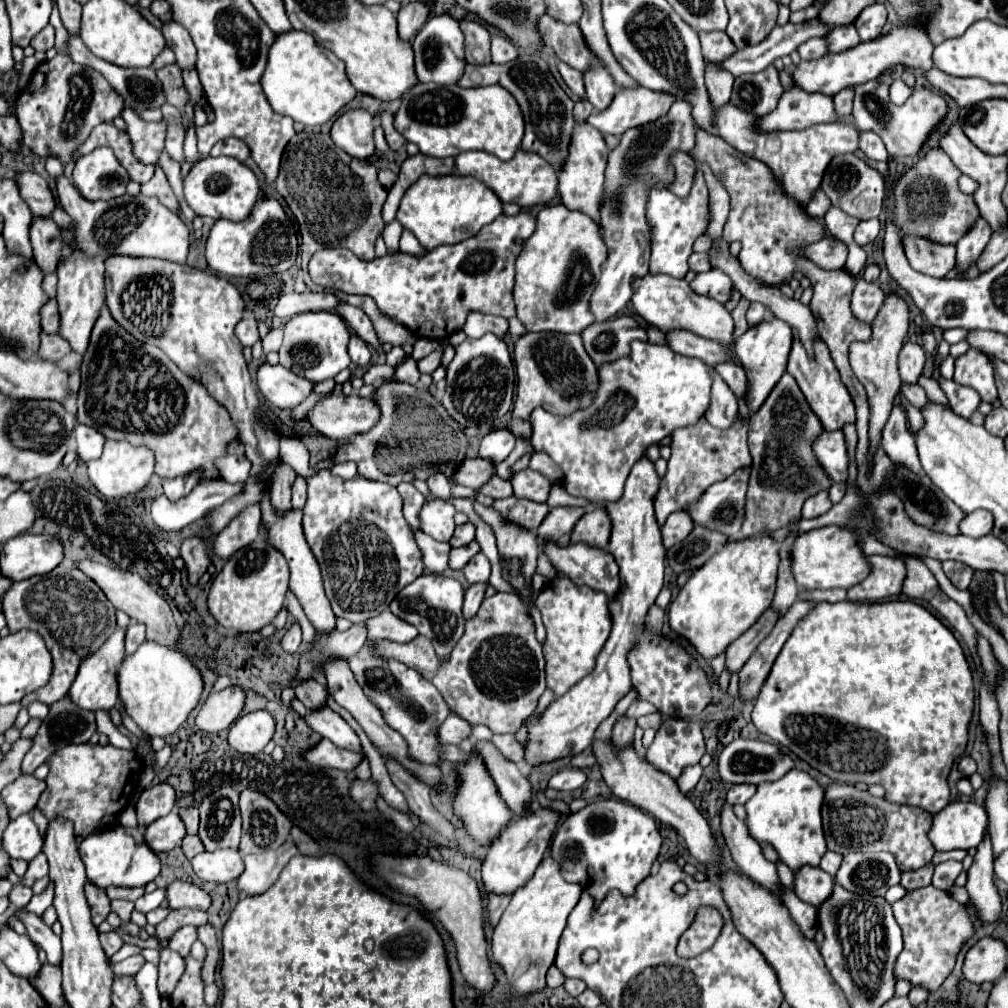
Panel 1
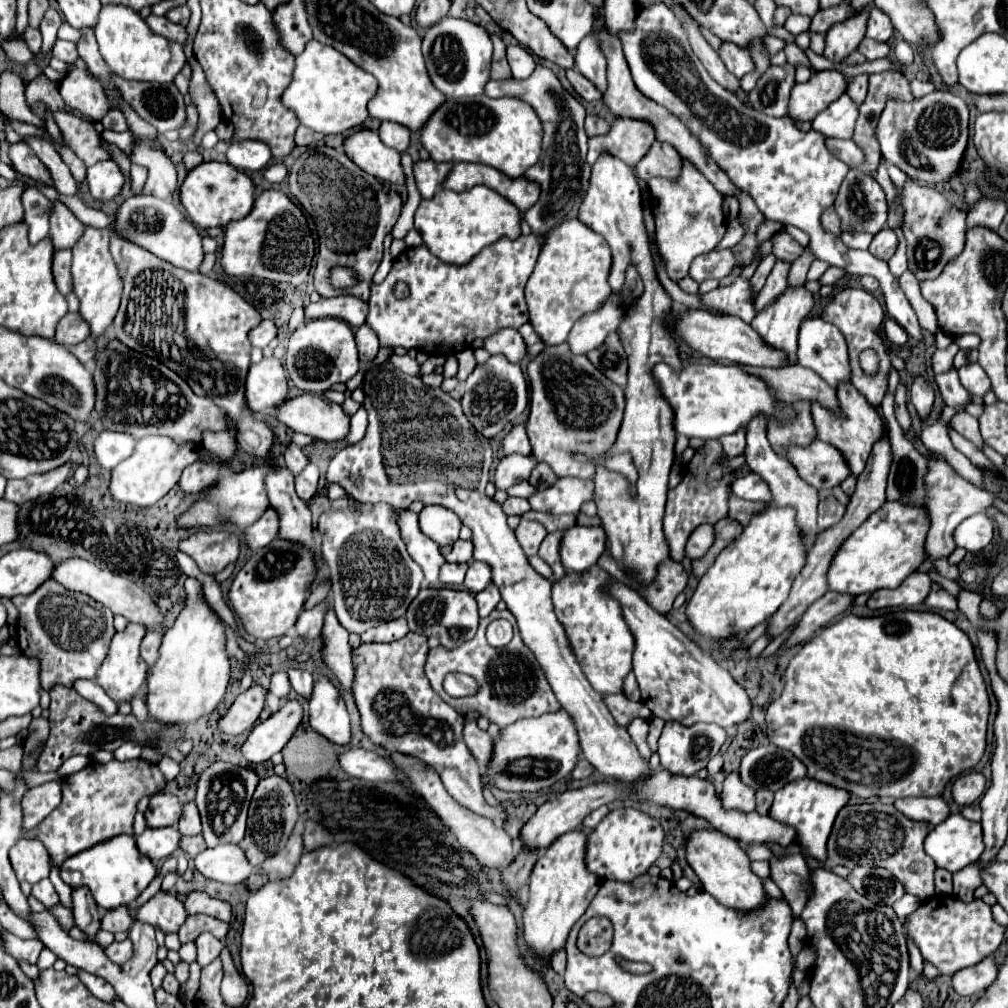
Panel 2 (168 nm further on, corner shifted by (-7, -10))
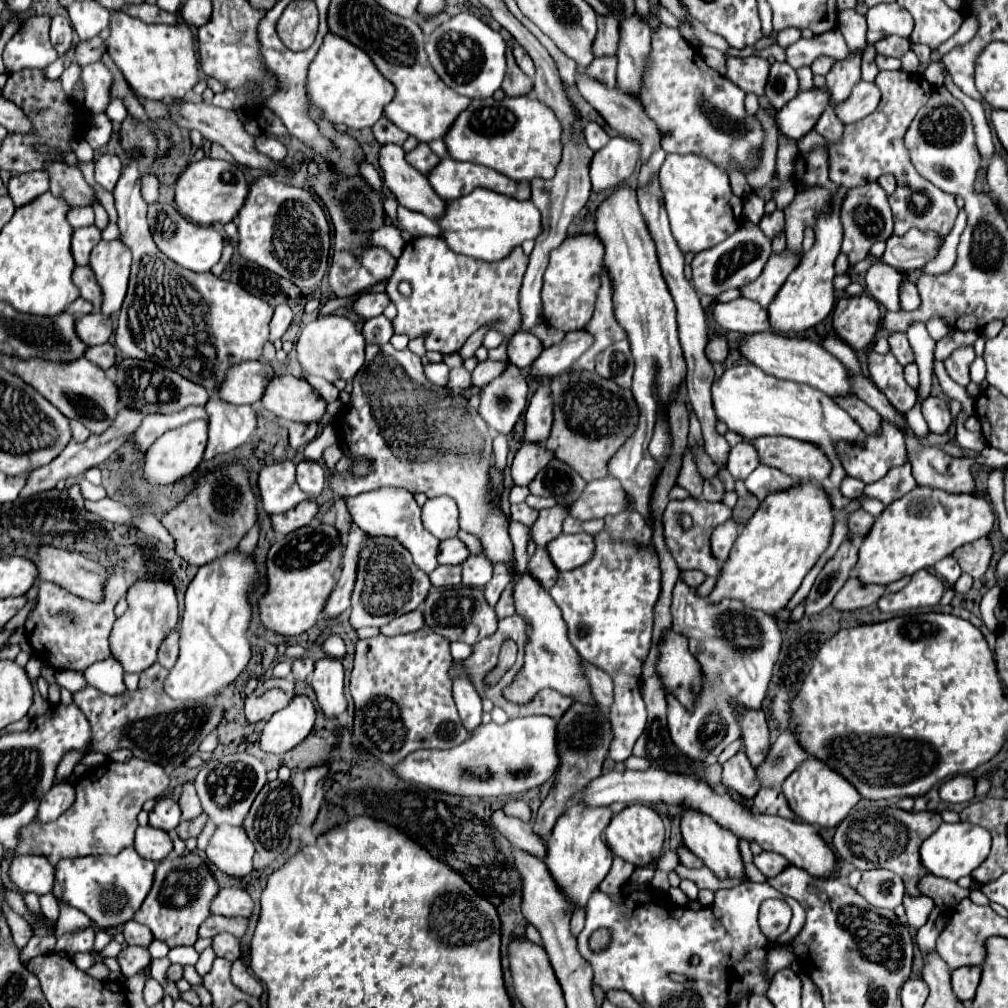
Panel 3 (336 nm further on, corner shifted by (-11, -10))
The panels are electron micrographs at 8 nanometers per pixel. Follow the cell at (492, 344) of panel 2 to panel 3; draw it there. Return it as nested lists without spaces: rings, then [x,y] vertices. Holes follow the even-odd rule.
[[[529,332],[513,334],[509,344],[507,344],[509,362],[515,364],[521,370],[527,370],[537,360],[541,350],[543,350],[541,340],[537,336],[533,336],[533,334],[529,334]]]

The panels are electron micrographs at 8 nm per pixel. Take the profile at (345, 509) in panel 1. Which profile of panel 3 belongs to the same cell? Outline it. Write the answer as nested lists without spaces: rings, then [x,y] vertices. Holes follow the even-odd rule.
[[[377,536],[369,540],[367,546],[361,546],[359,552],[355,588],[351,594],[351,626],[355,630],[363,626],[381,628],[385,622],[391,622],[393,618],[419,608],[429,588],[429,576],[423,570],[417,570],[405,546],[397,538]]]

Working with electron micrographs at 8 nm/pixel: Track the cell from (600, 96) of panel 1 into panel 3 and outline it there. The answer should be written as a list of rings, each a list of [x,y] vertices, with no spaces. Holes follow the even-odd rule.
[[[597,16],[597,36],[593,40],[593,56],[613,56],[617,52],[617,18]]]

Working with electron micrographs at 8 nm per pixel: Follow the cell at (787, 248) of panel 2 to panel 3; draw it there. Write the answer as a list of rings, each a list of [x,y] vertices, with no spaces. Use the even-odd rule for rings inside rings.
[[[775,210],[771,216],[767,216],[767,214],[763,216],[759,228],[763,230],[765,236],[775,238],[775,236],[779,236],[781,232],[785,232],[785,222],[783,222],[783,220],[785,220],[785,218],[783,218],[783,212],[781,212],[781,210]]]

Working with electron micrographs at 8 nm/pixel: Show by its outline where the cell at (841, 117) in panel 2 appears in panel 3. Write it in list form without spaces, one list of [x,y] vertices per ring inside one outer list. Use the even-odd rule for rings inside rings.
[[[859,82],[851,96],[839,104],[833,106],[837,118],[847,126],[847,124],[853,124],[861,118],[865,118],[867,114],[871,114],[875,108],[877,108],[877,102],[879,102],[881,94],[877,90],[875,84],[867,84],[867,82]]]

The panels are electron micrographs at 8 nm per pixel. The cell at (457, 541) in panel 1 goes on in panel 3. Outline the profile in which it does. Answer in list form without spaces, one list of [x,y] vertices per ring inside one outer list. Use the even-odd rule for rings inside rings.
[[[449,538],[439,544],[439,564],[463,564],[469,558],[469,548],[459,538]]]

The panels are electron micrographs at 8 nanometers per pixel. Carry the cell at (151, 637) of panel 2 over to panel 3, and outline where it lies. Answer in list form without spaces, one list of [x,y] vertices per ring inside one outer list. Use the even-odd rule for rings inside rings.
[[[173,630],[159,646],[159,652],[157,652],[157,664],[161,664],[163,668],[171,668],[177,660],[177,630]]]

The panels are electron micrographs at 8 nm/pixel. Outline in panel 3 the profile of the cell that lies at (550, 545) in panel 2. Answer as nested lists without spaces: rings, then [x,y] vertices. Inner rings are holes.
[[[537,548],[537,550],[535,550],[535,554],[533,554],[531,560],[529,560],[529,572],[541,582],[541,586],[543,586],[545,590],[549,590],[549,588],[555,584],[557,576],[559,576],[559,570],[557,570],[555,564],[551,562],[547,548]]]

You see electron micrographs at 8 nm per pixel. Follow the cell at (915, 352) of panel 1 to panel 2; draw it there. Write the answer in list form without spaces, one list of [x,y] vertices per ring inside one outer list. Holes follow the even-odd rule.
[[[915,378],[913,386],[911,386],[911,392],[909,392],[909,398],[911,398],[911,404],[915,406],[919,418],[925,422],[933,410],[933,400],[935,400],[935,394],[933,390],[929,388],[929,384],[923,380],[923,378]]]

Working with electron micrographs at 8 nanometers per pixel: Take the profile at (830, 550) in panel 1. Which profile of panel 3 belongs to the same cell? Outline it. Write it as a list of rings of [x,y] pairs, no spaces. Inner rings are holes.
[[[917,486],[903,498],[885,506],[881,516],[877,516],[869,534],[861,542],[859,560],[853,566],[853,572],[863,586],[887,586],[903,576],[911,576],[917,570],[937,564],[963,544],[987,538],[993,524],[995,514],[985,498],[971,494],[945,494],[943,490]]]

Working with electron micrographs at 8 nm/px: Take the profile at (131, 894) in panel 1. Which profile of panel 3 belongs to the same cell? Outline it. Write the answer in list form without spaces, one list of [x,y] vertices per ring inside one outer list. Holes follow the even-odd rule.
[[[171,854],[157,864],[155,882],[133,920],[145,924],[153,936],[165,942],[169,948],[193,946],[197,940],[197,926],[209,916],[209,902],[217,894],[219,886],[211,876],[207,864],[197,854],[175,856]]]

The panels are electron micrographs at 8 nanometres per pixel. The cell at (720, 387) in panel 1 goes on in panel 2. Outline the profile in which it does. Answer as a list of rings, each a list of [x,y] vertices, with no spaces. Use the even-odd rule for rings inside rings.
[[[739,430],[737,434],[731,434],[731,436],[723,436],[719,442],[721,442],[727,458],[735,458],[745,452],[745,432],[743,430]]]

